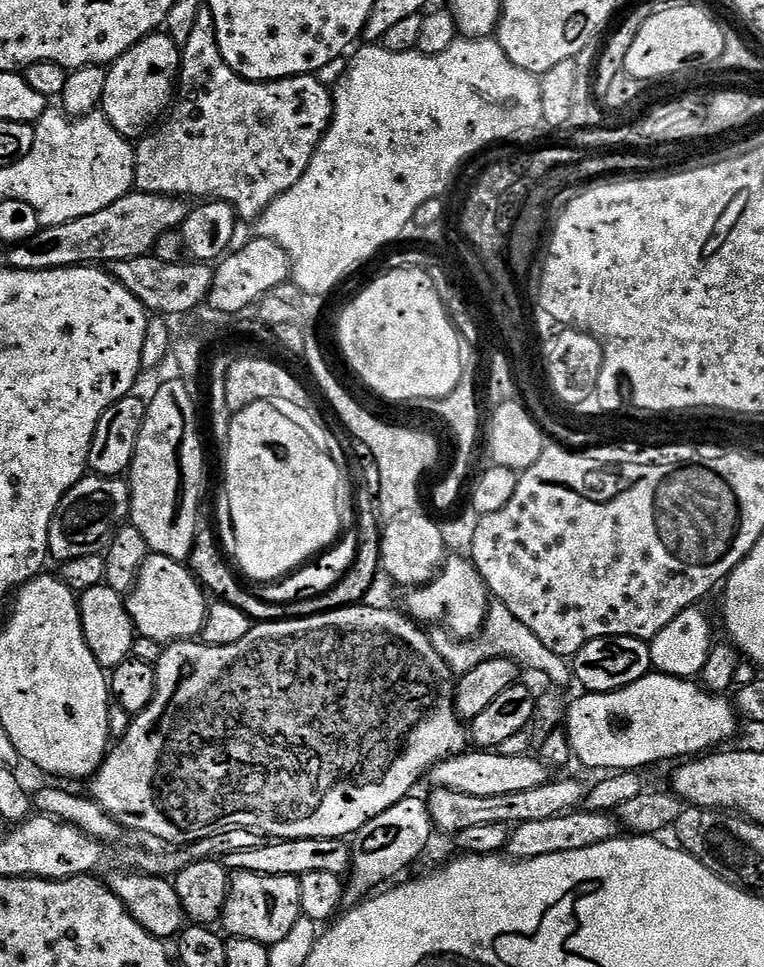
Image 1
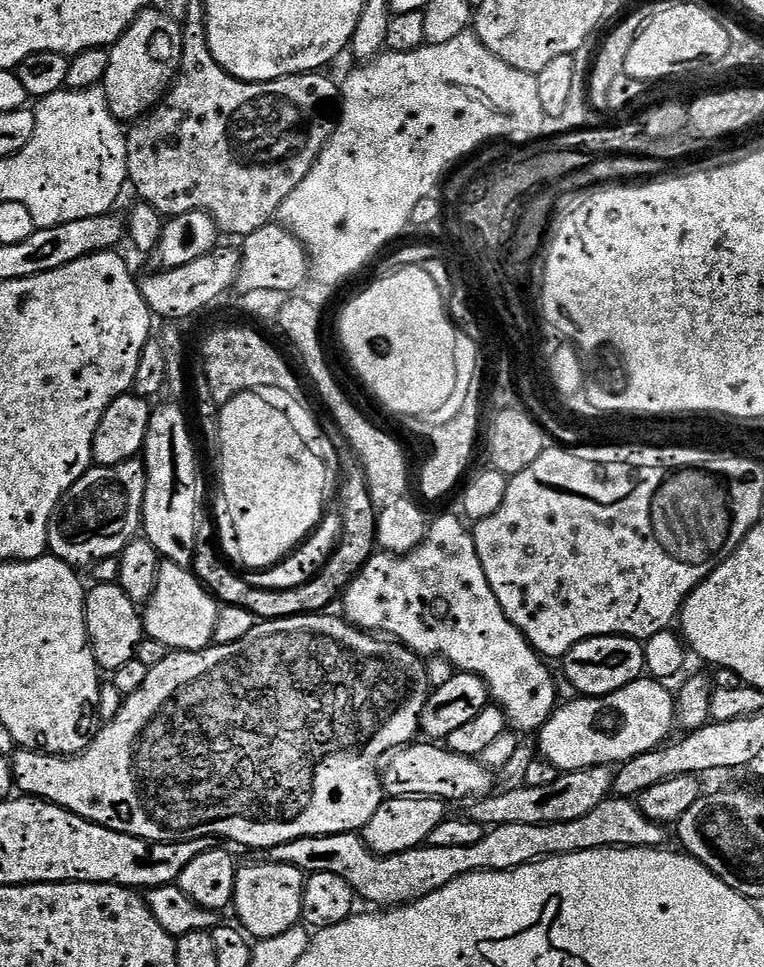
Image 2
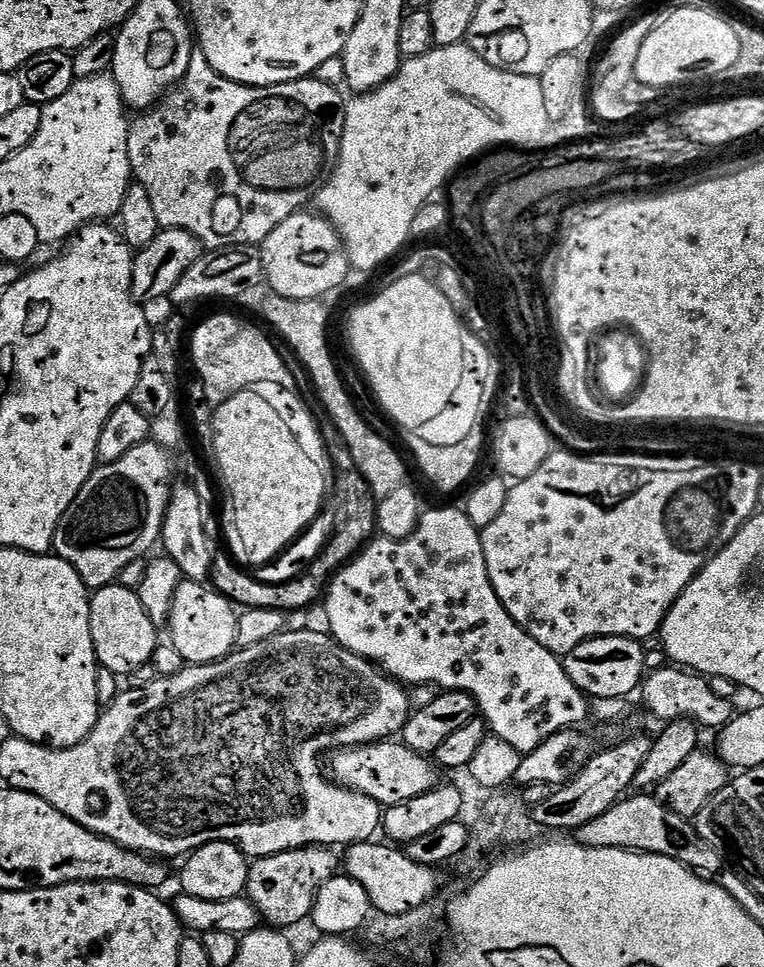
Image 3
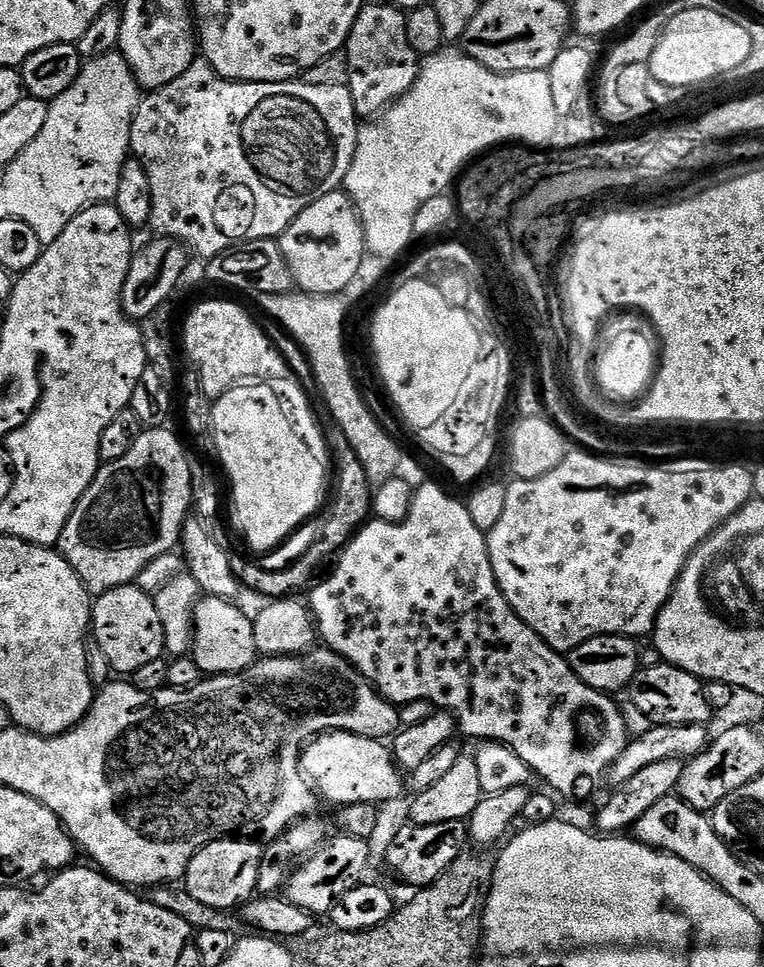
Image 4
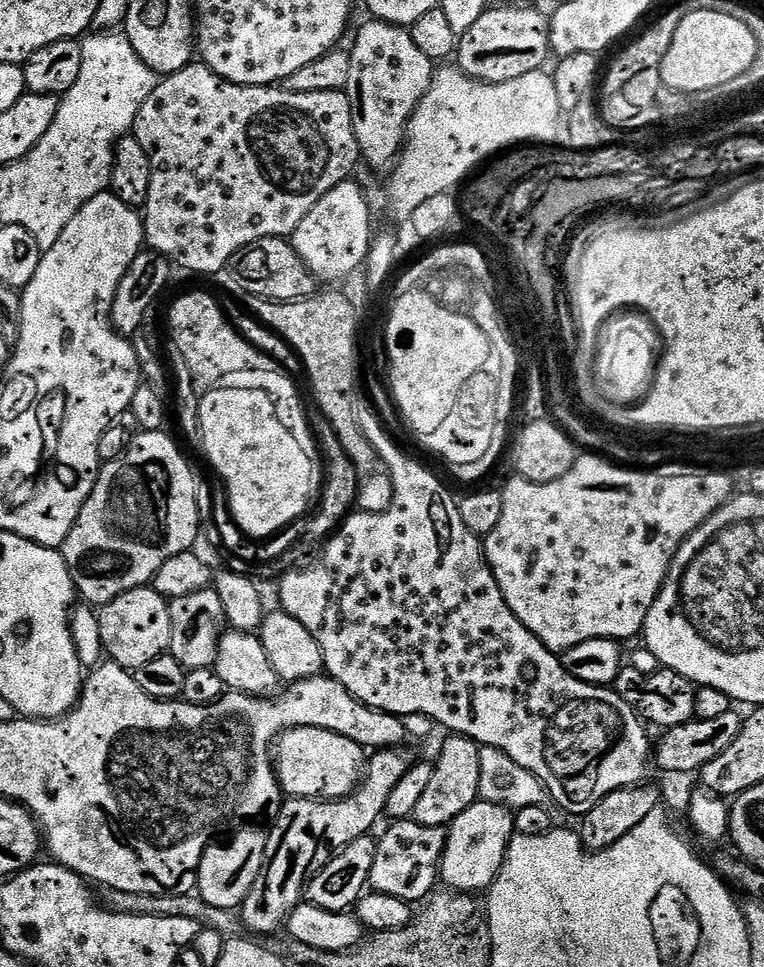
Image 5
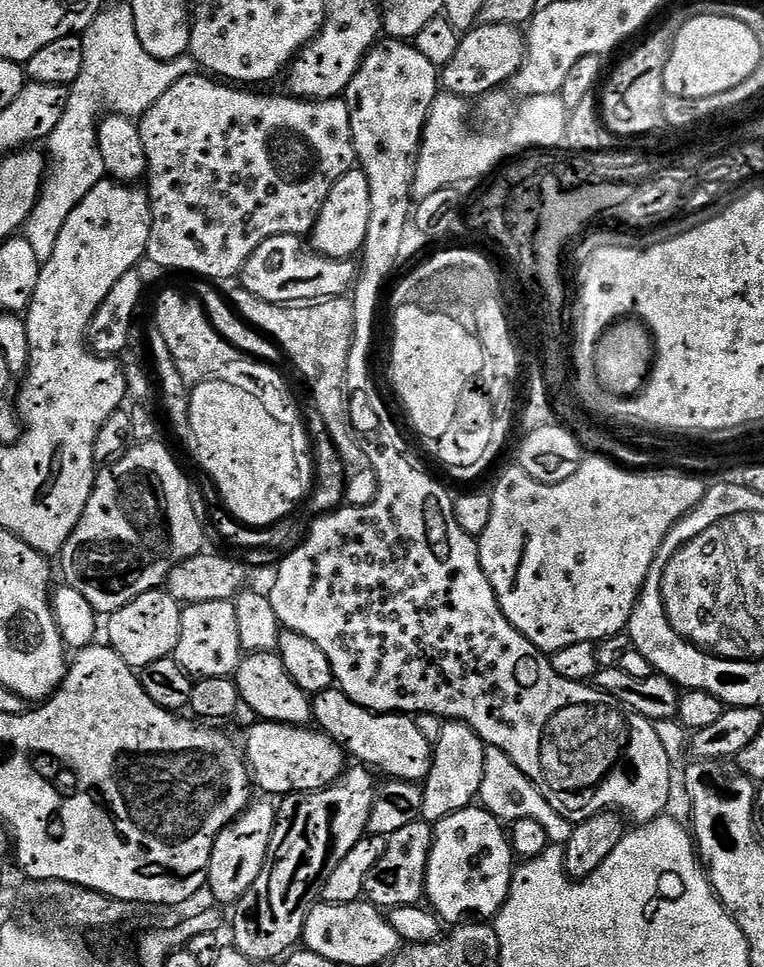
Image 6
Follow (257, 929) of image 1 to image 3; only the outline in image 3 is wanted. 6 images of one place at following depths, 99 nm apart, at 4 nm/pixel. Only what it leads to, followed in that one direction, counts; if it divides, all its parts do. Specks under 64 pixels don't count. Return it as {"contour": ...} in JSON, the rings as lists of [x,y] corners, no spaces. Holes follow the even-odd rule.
{"contour":[[[309,846],[251,861],[246,895],[273,929],[289,930],[311,917],[314,898],[320,887],[338,872],[338,856],[332,852],[335,851],[328,846]]]}

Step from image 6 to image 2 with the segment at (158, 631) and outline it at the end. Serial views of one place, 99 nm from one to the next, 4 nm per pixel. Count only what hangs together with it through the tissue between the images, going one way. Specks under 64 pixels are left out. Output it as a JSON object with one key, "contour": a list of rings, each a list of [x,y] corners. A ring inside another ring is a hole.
{"contour":[[[93,583],[91,587],[84,598],[88,642],[92,645],[96,663],[105,673],[111,674],[126,666],[126,662],[137,659],[139,646],[146,639],[144,618],[141,609],[129,598],[126,590],[120,588],[119,583]]]}

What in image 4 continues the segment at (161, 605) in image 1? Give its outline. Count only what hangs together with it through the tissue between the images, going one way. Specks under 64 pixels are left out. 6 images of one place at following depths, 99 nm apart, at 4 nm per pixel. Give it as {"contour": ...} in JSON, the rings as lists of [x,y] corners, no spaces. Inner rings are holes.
{"contour":[[[204,596],[197,600],[192,615],[192,651],[190,657],[208,676],[225,676],[241,672],[256,663],[258,653],[254,646],[252,620],[230,600]]]}

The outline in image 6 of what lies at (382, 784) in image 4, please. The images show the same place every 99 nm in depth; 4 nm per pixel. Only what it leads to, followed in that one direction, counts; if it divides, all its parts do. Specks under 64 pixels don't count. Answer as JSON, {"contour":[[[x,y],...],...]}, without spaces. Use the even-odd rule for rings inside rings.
{"contour":[[[260,720],[248,732],[244,740],[242,755],[248,765],[249,773],[254,781],[255,787],[260,788],[272,798],[283,798],[293,796],[295,792],[317,792],[319,788],[329,788],[343,777],[346,771],[346,752],[329,733],[323,730],[311,732],[311,727],[298,724],[279,724],[273,720]]]}

